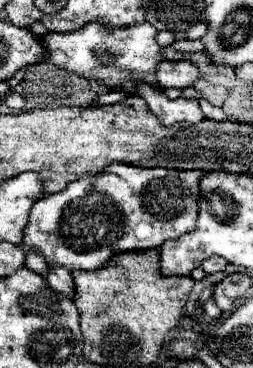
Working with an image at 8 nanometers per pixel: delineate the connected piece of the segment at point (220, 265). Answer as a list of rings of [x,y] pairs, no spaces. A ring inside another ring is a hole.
[[[214,255],[214,257],[210,257],[208,261],[204,261],[204,265],[202,265],[202,269],[206,271],[206,273],[220,273],[220,271],[224,271],[226,269],[226,265],[228,265],[228,261],[224,261],[224,257],[218,257],[218,255]]]

